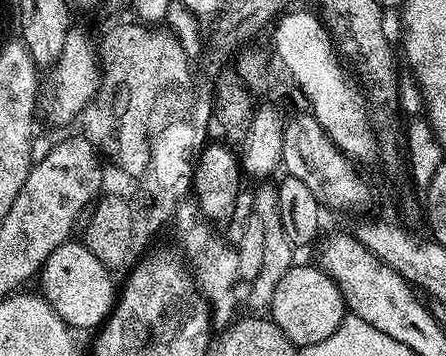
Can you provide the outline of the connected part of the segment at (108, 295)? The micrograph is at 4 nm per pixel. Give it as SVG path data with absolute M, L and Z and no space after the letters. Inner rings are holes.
M71 239L60 247L56 247L56 251L52 251L52 255L48 255L48 259L42 264L40 293L60 315L60 319L70 326L71 330L91 329L94 331L105 322L106 318L110 316L110 310L114 308L116 285L114 289L114 281L110 277L113 277L111 270L106 269L104 263L100 263L100 259L96 259L96 255L92 255L92 251L88 251L86 244L81 240Z

